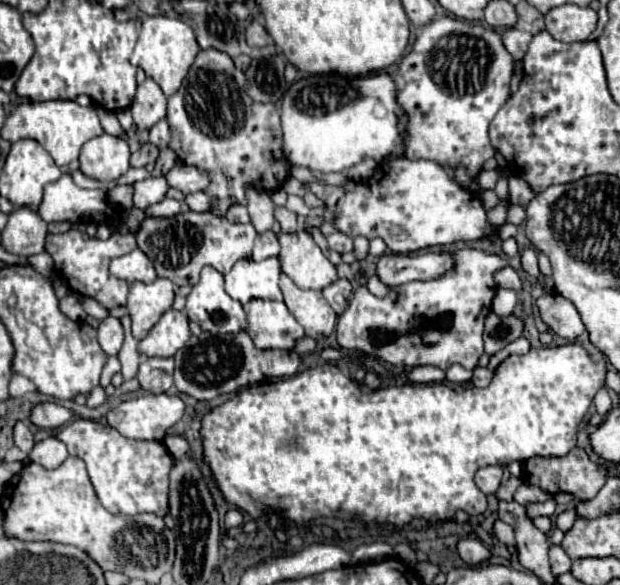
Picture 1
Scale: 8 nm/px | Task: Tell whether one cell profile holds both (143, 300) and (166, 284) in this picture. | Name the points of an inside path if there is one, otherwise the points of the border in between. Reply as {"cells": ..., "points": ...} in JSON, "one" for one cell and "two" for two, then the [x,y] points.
{"cells":"one","points":[[154,292]]}

